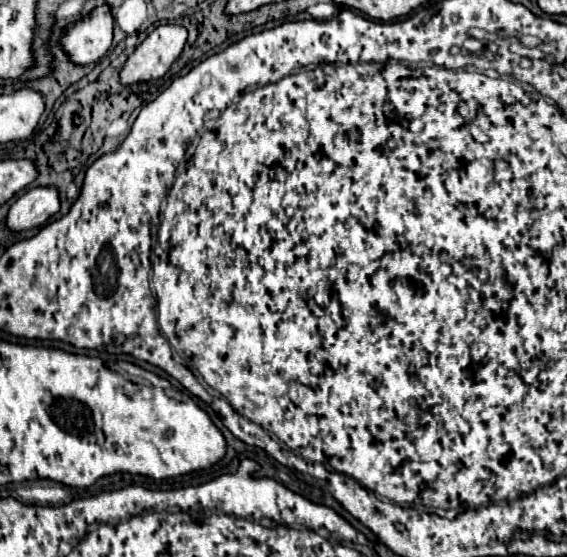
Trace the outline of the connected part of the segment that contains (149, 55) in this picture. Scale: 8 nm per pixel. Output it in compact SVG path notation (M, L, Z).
M160 24L136 48L120 72L124 84L162 78L186 44L186 28L180 24Z

